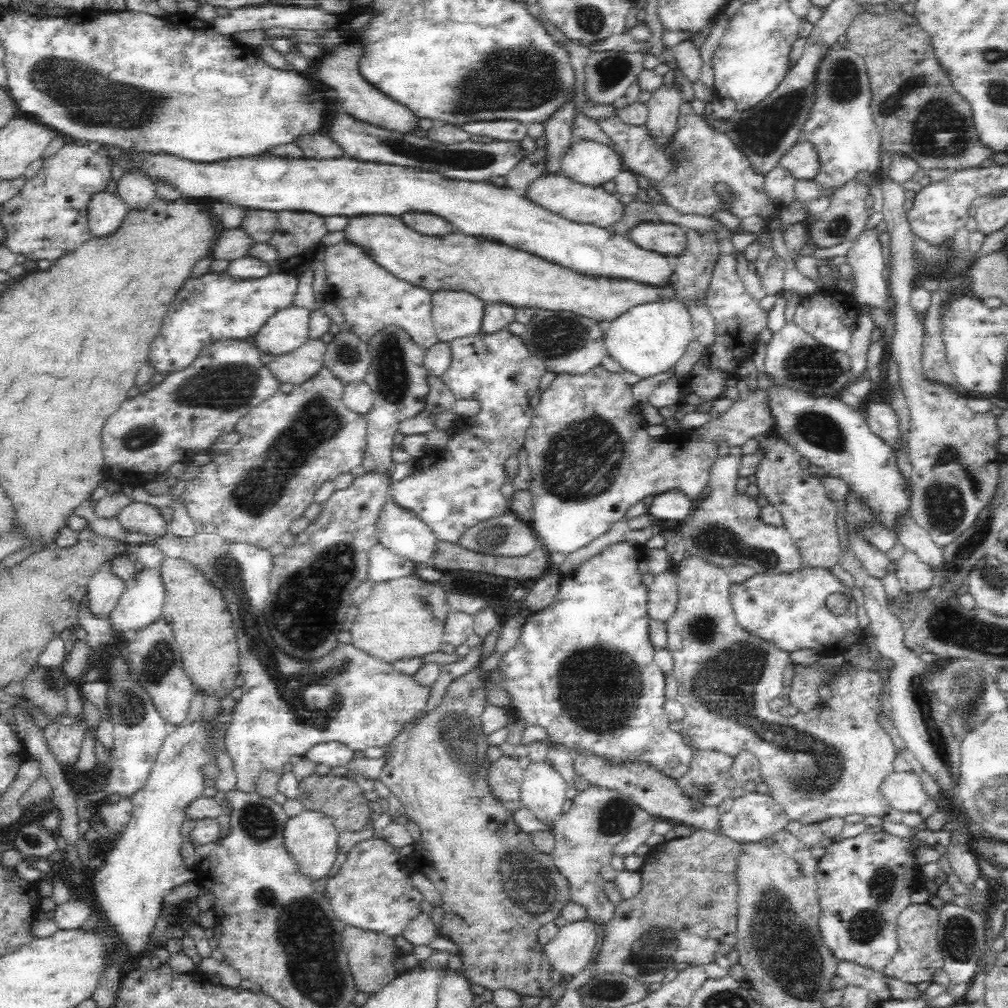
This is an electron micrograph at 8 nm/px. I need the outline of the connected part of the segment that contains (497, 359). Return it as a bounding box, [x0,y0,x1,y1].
[390,328,547,543]

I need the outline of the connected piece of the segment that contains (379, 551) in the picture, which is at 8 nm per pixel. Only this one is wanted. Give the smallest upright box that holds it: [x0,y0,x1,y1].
[368,544,418,582]

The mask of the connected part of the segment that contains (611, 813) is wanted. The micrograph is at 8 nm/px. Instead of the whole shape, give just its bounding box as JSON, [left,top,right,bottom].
[549,784,652,928]

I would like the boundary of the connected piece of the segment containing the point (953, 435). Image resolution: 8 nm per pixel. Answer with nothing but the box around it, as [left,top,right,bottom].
[875,173,1001,546]

